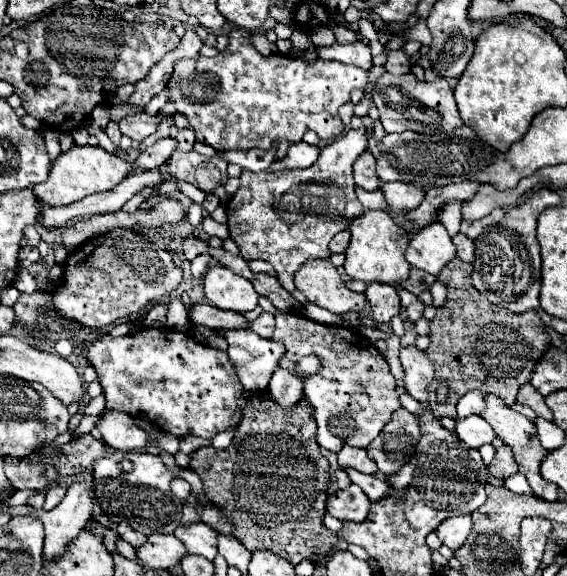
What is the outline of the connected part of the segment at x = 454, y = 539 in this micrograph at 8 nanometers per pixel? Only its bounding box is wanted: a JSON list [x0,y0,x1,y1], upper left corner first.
[435,513,473,551]

